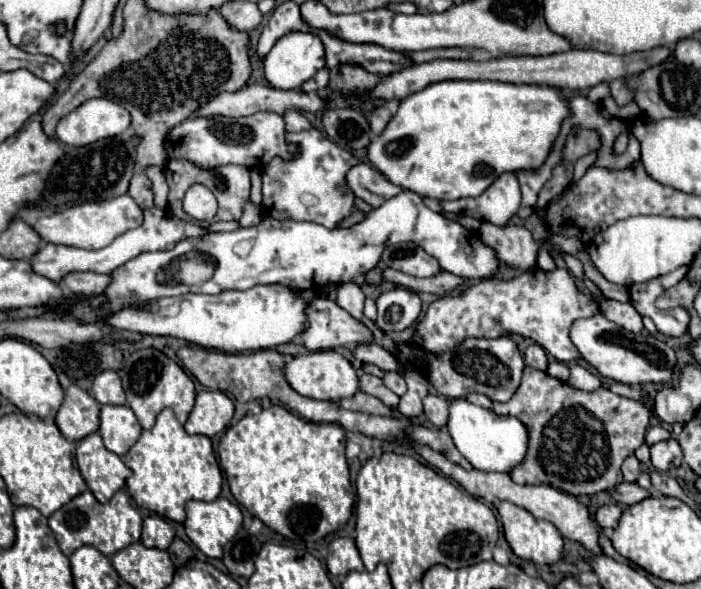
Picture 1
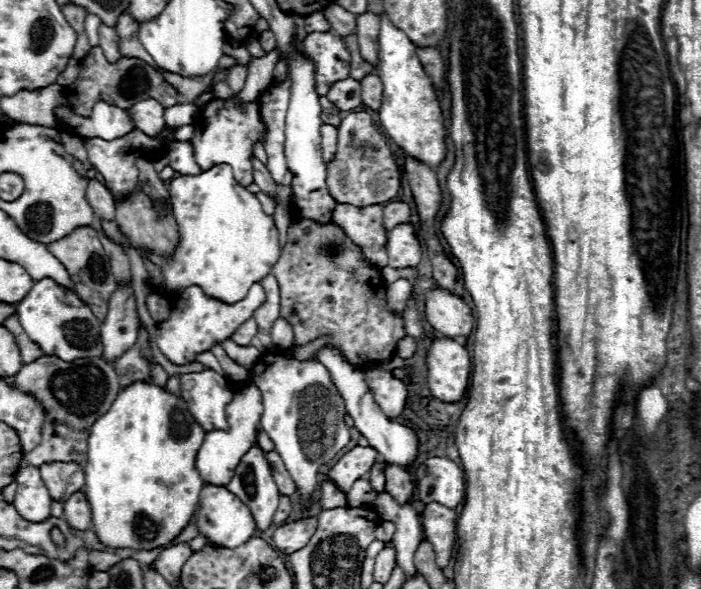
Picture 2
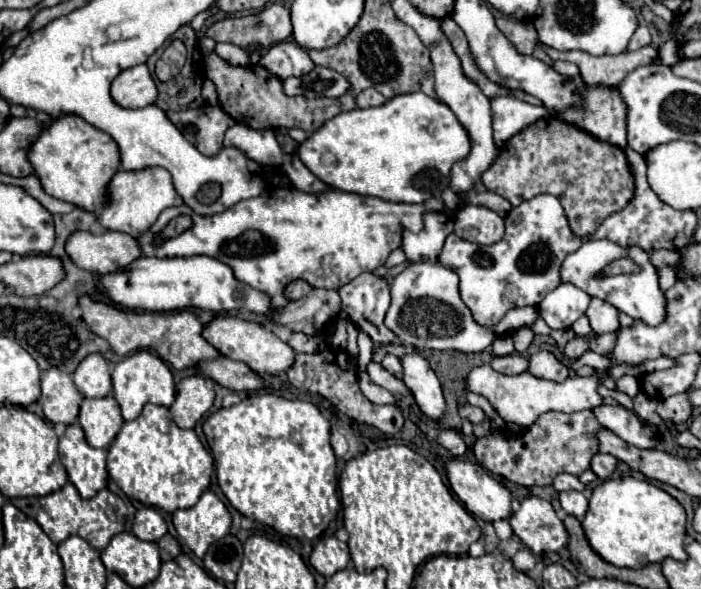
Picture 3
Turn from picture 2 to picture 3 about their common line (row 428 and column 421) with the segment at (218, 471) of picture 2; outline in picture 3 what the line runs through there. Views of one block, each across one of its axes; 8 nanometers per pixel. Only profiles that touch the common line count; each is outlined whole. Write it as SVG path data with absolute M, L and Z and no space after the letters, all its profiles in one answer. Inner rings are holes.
M424 212L422 218L424 226L420 232L402 230L402 250L408 260L422 262L422 260L436 260L444 240L454 230L454 220L446 212Z

